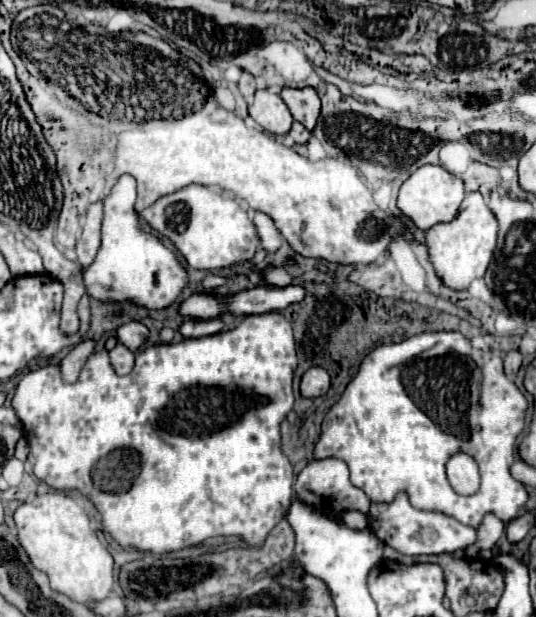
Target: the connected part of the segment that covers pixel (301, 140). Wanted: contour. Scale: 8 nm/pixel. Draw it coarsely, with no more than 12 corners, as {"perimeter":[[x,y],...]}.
{"perimeter":[[298,122],[292,124],[288,134],[296,144],[306,144],[310,132]]}

